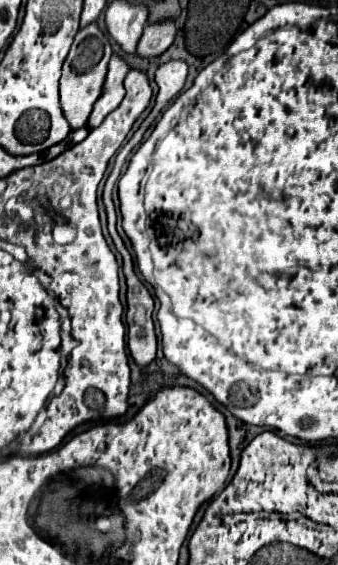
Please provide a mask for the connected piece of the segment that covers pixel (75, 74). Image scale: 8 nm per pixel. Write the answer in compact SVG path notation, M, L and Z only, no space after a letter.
M89 23L87 27L79 29L71 45L71 51L63 63L63 77L61 77L61 109L65 111L65 117L69 119L71 129L79 129L87 125L93 105L101 95L111 55L113 55L113 49L111 49L109 37L99 29L97 23Z

